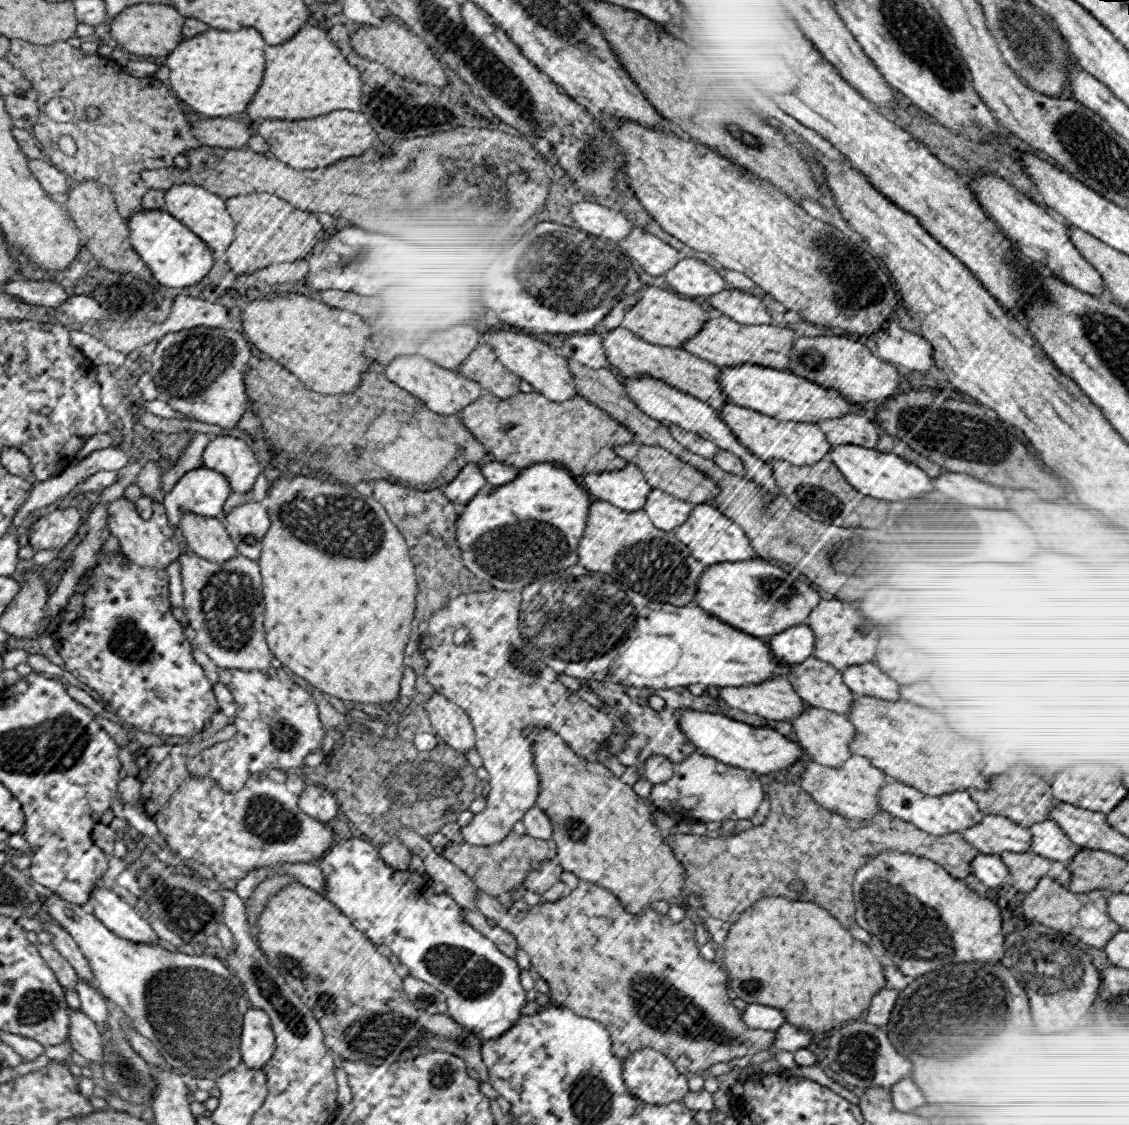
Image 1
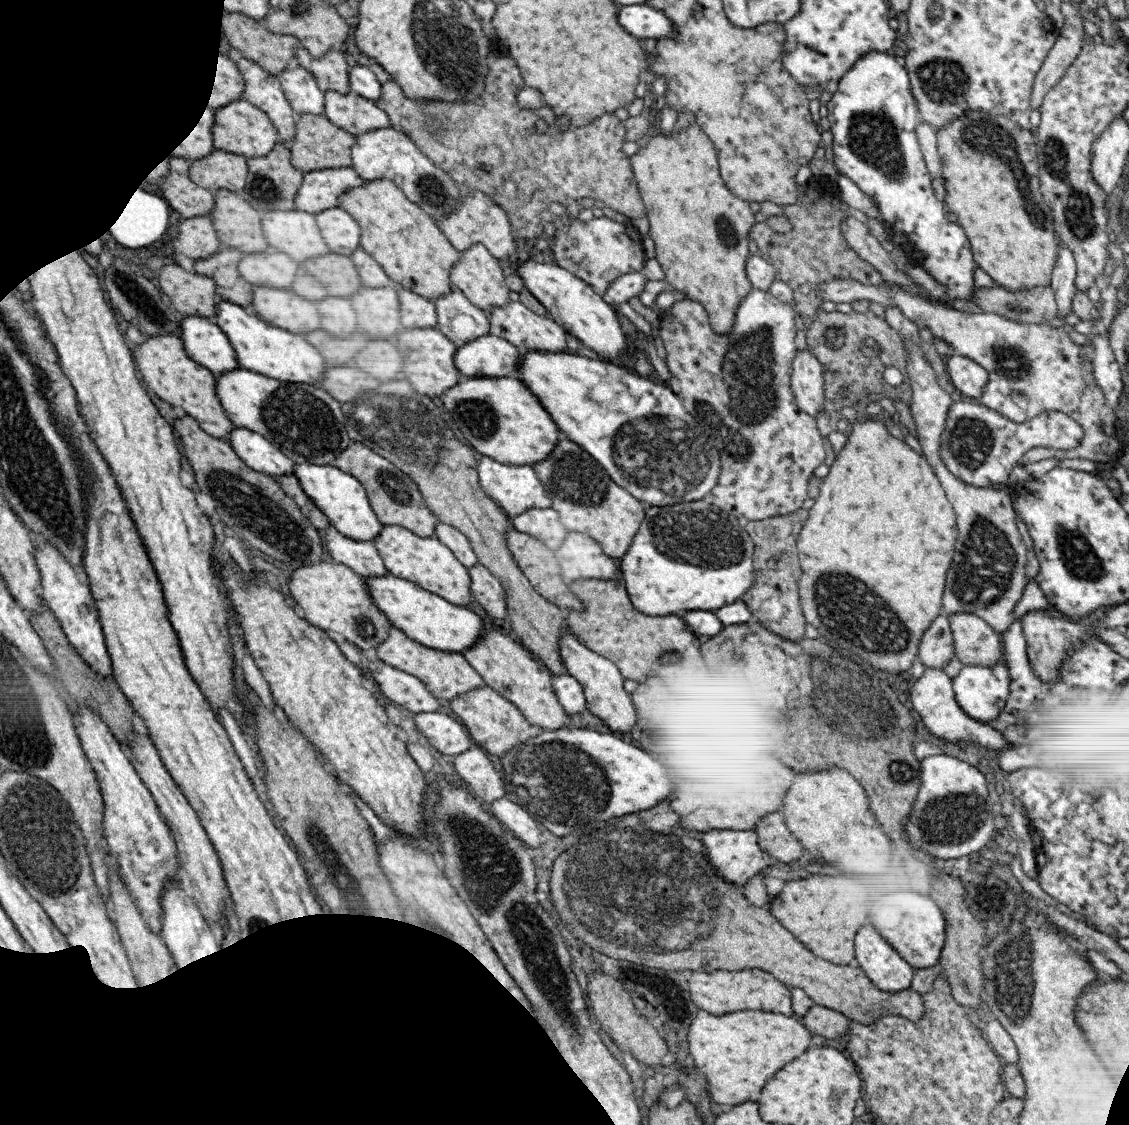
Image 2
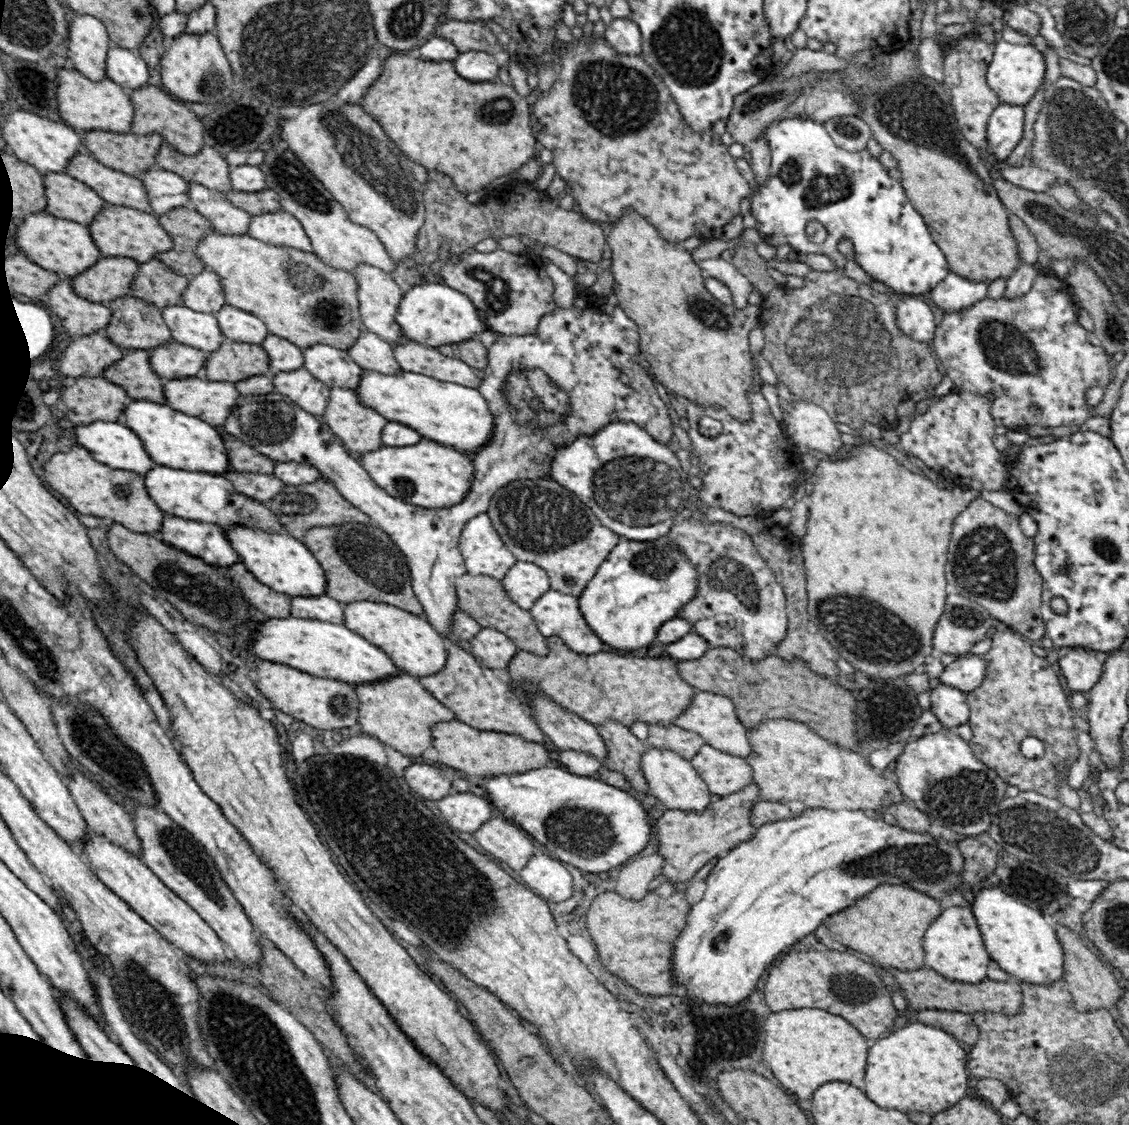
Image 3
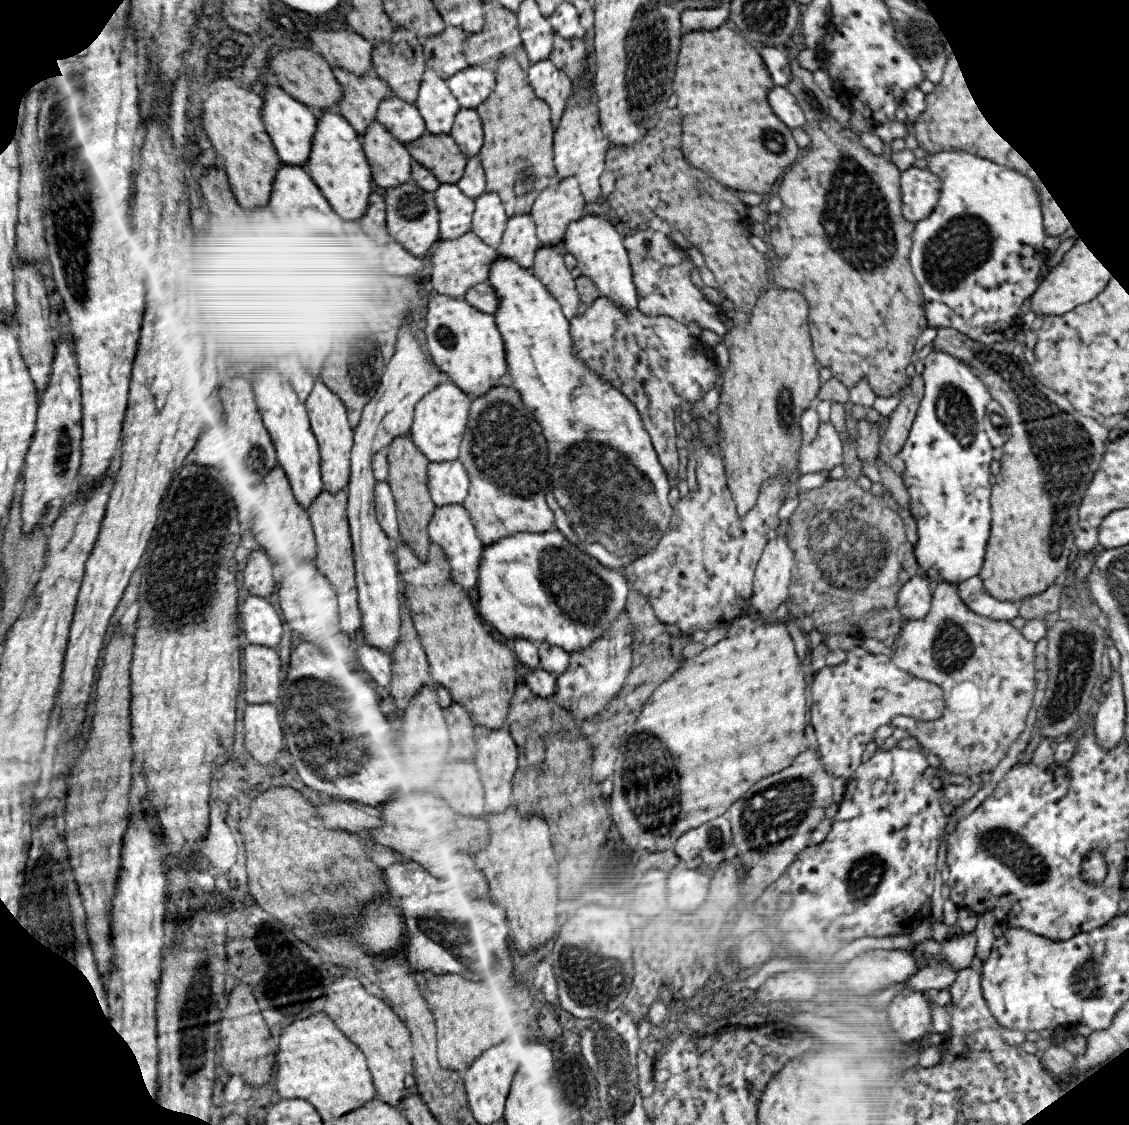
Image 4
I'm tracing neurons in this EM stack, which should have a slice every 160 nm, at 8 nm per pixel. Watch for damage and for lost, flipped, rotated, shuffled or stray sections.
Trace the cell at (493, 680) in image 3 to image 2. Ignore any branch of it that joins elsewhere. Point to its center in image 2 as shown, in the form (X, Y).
(507, 666)

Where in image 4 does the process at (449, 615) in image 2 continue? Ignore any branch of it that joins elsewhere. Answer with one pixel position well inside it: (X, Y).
(288, 422)

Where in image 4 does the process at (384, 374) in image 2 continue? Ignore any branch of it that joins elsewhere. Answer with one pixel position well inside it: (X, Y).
(398, 261)

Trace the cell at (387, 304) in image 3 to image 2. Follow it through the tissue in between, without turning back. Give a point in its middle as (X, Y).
(479, 274)

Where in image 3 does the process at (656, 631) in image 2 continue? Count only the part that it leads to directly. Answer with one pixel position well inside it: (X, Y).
(599, 686)

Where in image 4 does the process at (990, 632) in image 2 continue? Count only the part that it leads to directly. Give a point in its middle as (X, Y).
(680, 947)

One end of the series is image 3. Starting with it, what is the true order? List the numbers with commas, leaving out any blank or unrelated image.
3, 4, 1, 2

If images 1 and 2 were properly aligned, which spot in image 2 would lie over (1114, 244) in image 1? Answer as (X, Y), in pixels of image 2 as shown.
(27, 625)

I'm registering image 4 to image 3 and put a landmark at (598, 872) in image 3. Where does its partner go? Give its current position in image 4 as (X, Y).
(301, 766)

